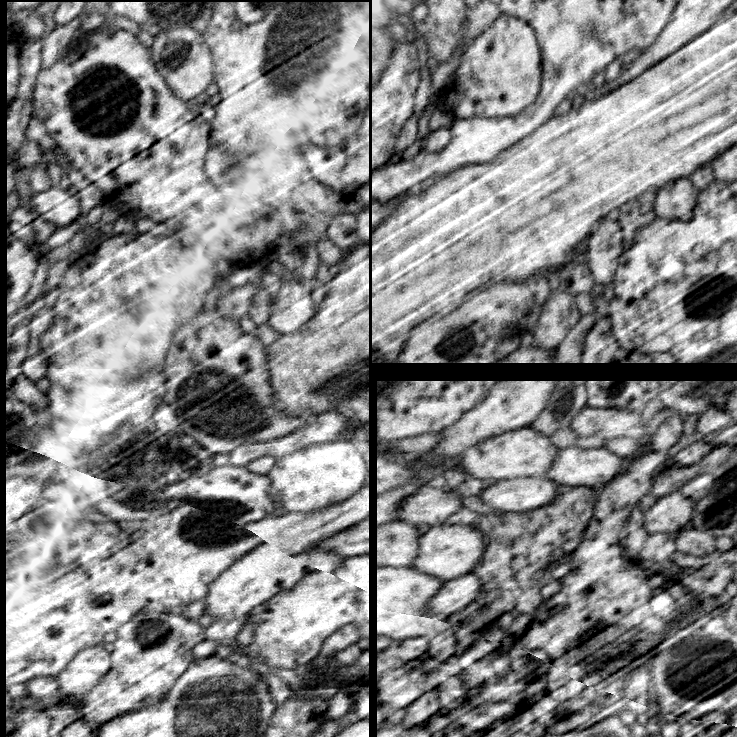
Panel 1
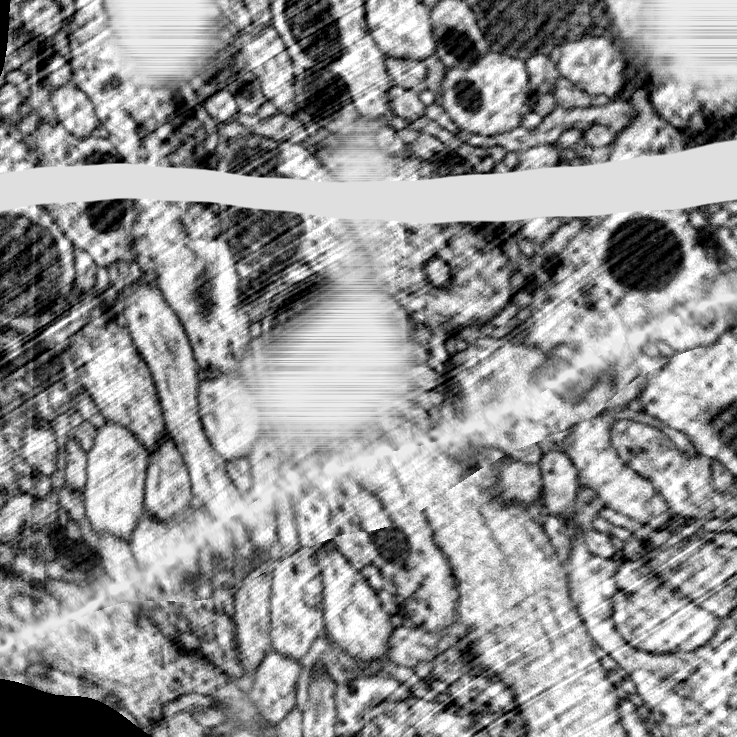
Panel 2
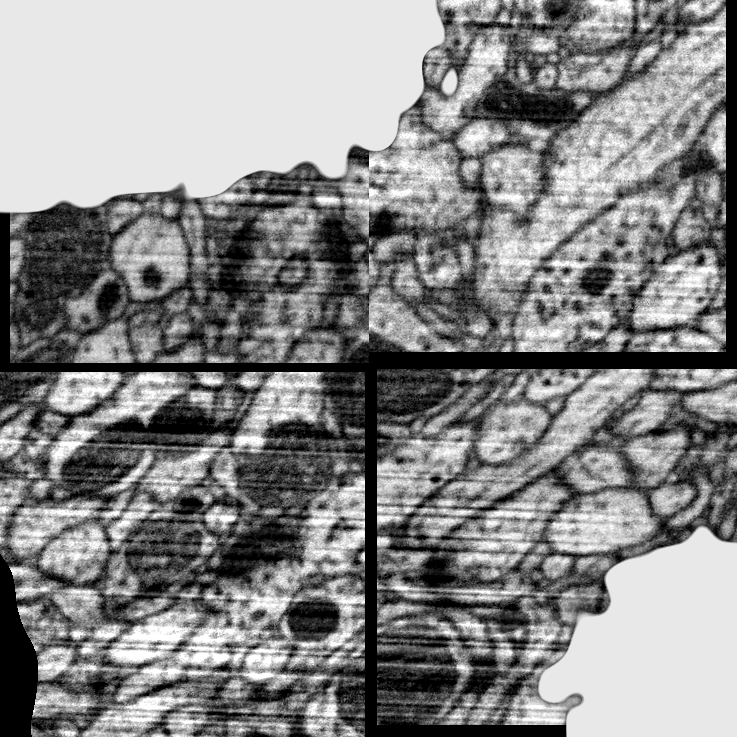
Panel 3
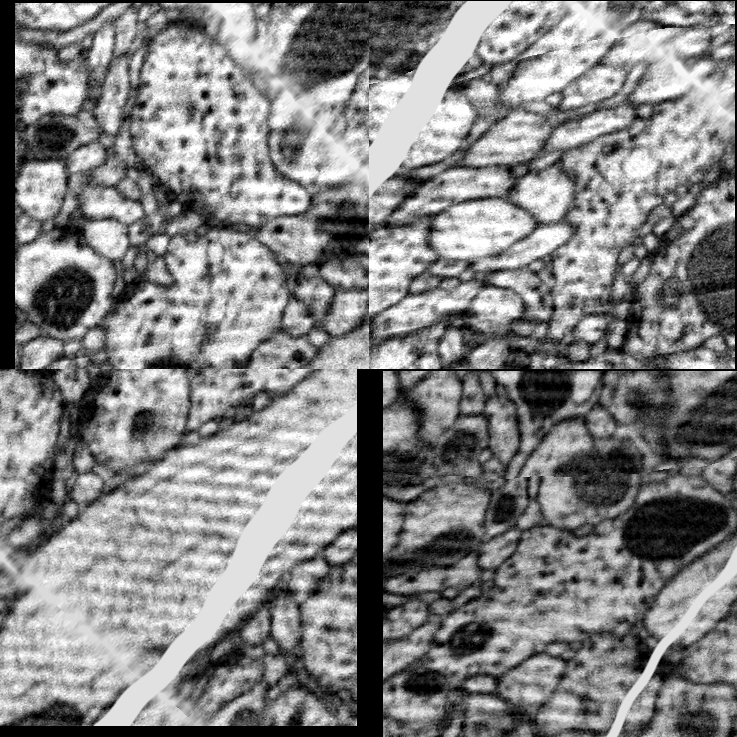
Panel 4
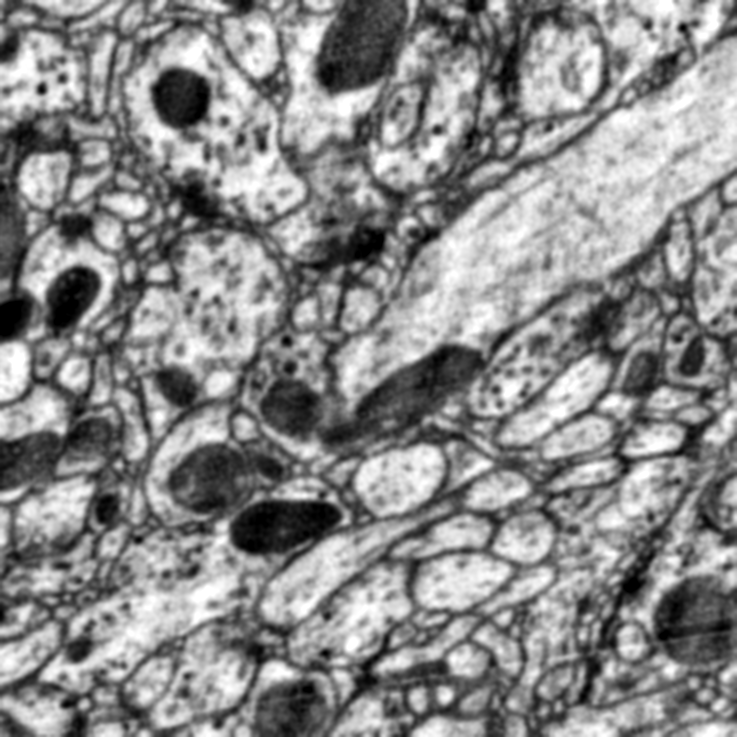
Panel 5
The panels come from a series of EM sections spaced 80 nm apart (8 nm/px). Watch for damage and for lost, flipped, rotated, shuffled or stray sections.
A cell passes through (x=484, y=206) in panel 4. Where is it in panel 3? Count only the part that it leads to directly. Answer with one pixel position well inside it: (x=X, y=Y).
(x=599, y=522)

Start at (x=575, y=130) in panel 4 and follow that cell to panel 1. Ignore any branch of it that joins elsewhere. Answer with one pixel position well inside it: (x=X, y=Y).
(x=518, y=495)

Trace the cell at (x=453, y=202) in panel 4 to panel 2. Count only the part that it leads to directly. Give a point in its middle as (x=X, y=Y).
(x=166, y=490)

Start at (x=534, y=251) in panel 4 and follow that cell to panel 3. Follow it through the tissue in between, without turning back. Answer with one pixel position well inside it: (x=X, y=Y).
(x=668, y=499)

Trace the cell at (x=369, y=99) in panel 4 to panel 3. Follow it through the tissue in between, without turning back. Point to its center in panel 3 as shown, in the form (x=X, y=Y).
(x=509, y=429)

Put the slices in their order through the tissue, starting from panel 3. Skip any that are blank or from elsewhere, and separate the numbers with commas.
3, 2, 1, 5, 4

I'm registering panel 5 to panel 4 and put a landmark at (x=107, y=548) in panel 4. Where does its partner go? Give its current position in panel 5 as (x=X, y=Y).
(x=525, y=209)

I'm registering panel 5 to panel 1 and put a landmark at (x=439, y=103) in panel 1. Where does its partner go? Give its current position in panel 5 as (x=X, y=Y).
(x=505, y=103)

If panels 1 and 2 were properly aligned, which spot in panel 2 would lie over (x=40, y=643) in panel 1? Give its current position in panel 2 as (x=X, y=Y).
(x=104, y=64)

